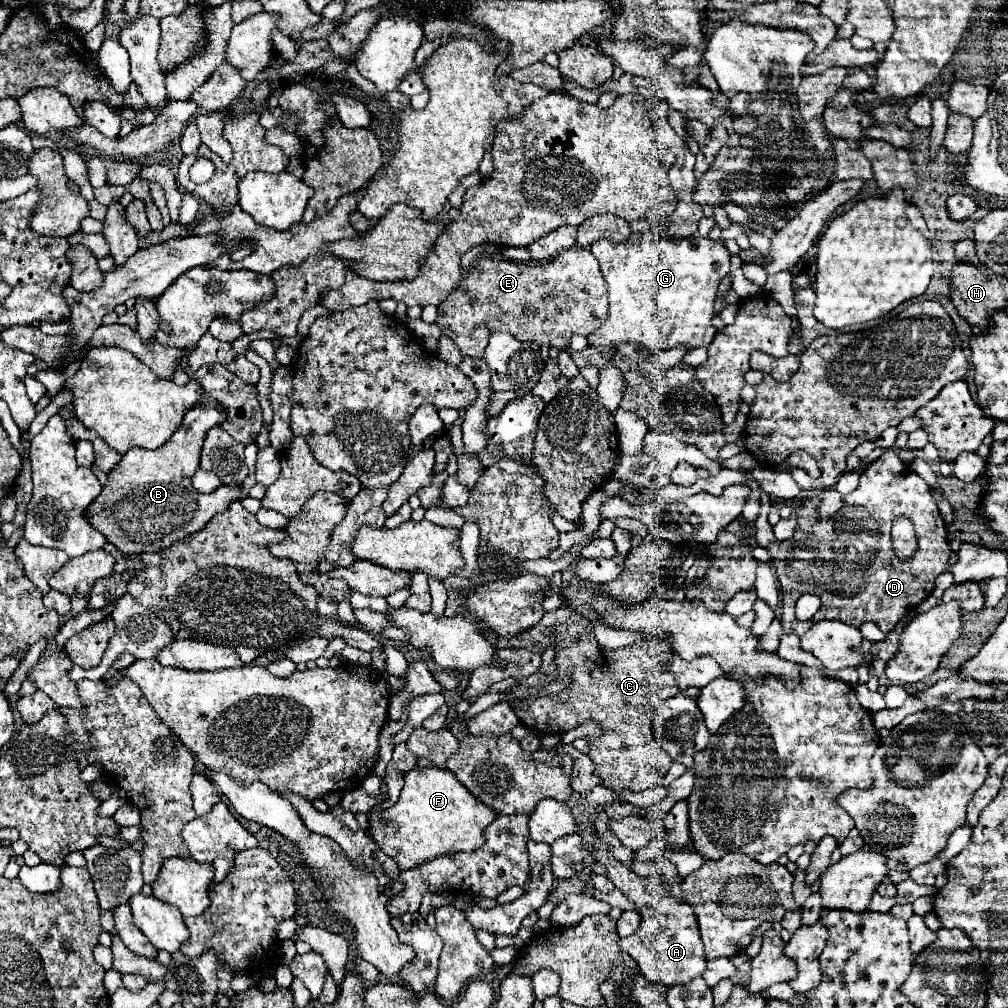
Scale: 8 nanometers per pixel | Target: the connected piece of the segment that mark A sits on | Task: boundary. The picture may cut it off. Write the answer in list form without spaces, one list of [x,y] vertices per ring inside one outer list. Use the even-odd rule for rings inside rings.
[[[601,838],[593,842],[593,856],[607,870],[607,876],[613,884],[637,906],[641,914],[641,926],[633,936],[621,938],[621,950],[625,950],[637,964],[639,970],[655,984],[685,984],[705,970],[703,942],[699,938],[697,916],[687,902],[681,902],[671,896],[671,884],[659,876],[637,876],[621,860],[617,860]]]

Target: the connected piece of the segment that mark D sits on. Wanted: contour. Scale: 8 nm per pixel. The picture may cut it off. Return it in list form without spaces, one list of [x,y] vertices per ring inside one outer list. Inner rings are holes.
[[[885,450],[883,456],[877,458],[875,462],[871,462],[865,470],[865,480],[871,480],[883,488],[877,504],[873,504],[873,508],[843,506],[841,510],[865,510],[865,514],[869,514],[869,518],[873,518],[877,522],[881,534],[885,534],[885,530],[891,530],[893,518],[897,518],[897,514],[907,514],[913,520],[917,538],[917,550],[913,562],[897,562],[897,558],[893,558],[892,546],[889,550],[877,550],[877,554],[861,552],[859,564],[805,562],[805,564],[809,564],[809,570],[837,570],[841,578],[843,576],[849,578],[849,580],[845,580],[845,584],[837,580],[839,590],[817,590],[817,586],[809,586],[809,582],[801,582],[801,578],[793,578],[793,574],[785,574],[785,560],[777,560],[773,566],[777,568],[777,578],[781,584],[781,604],[783,604],[781,606],[781,624],[783,624],[785,634],[803,636],[805,630],[809,630],[811,624],[815,624],[819,620],[841,620],[851,626],[861,626],[863,622],[875,622],[877,626],[887,626],[887,632],[891,632],[893,626],[903,616],[907,616],[907,612],[911,612],[917,604],[921,604],[925,598],[931,596],[933,582],[941,572],[945,572],[945,566],[947,566],[947,560],[951,554],[947,526],[941,520],[937,502],[933,502],[929,486],[923,482],[923,478],[909,474],[909,472],[903,472],[903,474],[899,472],[899,470],[907,470],[907,468],[909,466],[897,458],[895,450]],[[857,568],[861,568],[861,570],[855,574],[853,570],[857,570]],[[851,578],[853,578],[853,582],[851,582]],[[853,585],[859,587],[855,594],[852,592]],[[801,594],[819,596],[821,608],[815,614],[815,618],[819,618],[819,620],[805,620],[805,622],[797,620],[795,602],[801,598]]]

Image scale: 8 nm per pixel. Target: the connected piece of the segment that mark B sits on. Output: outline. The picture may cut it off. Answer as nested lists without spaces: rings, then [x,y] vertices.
[[[213,404],[193,406],[175,434],[157,450],[131,448],[109,472],[107,484],[95,502],[85,510],[89,524],[99,530],[123,556],[161,552],[175,540],[199,532],[215,514],[225,512],[230,503],[240,500],[241,487],[223,484],[211,494],[201,494],[191,486],[191,474],[199,468],[199,454],[205,430],[219,426],[221,408]]]

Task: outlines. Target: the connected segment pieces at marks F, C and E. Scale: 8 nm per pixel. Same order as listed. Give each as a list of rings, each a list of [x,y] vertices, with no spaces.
[[[413,768],[403,776],[405,784],[399,800],[389,808],[369,814],[367,834],[391,856],[399,870],[411,870],[433,858],[453,852],[473,852],[481,848],[483,830],[497,814],[481,804],[447,768]]]
[[[561,606],[557,610],[545,612],[543,618],[531,626],[529,630],[519,632],[517,636],[507,640],[497,640],[497,648],[525,648],[531,650],[533,654],[543,654],[549,646],[555,648],[555,678],[561,680],[563,676],[571,678],[571,686],[559,694],[543,694],[537,698],[515,698],[511,700],[511,706],[515,714],[519,716],[519,722],[535,730],[539,734],[563,734],[567,730],[577,728],[579,724],[585,724],[589,720],[595,720],[601,728],[601,736],[597,738],[587,738],[589,744],[589,758],[595,764],[595,774],[603,780],[605,786],[609,788],[629,788],[629,790],[645,790],[653,788],[659,784],[659,780],[667,774],[671,766],[669,754],[657,746],[657,738],[653,738],[651,730],[651,720],[653,720],[653,710],[661,700],[667,700],[679,692],[677,682],[669,674],[673,650],[667,640],[663,638],[645,638],[639,640],[631,646],[625,648],[605,648],[597,642],[593,634],[593,624],[589,618],[585,618],[581,612],[571,610],[569,606]]]
[[[569,248],[549,262],[527,264],[509,262],[501,256],[479,256],[473,260],[467,274],[461,278],[457,288],[439,306],[437,326],[441,332],[459,348],[463,356],[483,358],[487,338],[493,332],[507,332],[517,340],[535,342],[539,346],[547,344],[559,352],[567,350],[573,334],[591,334],[607,318],[607,284],[601,276],[599,262],[589,248]]]

